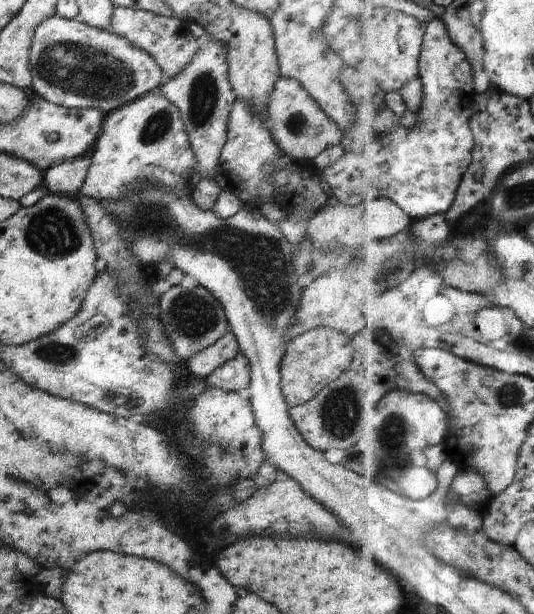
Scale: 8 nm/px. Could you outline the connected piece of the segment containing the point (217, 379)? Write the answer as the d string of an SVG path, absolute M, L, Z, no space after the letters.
M239 353L237 357L215 369L205 381L209 387L223 391L238 392L245 389L251 383L251 369L247 357Z

